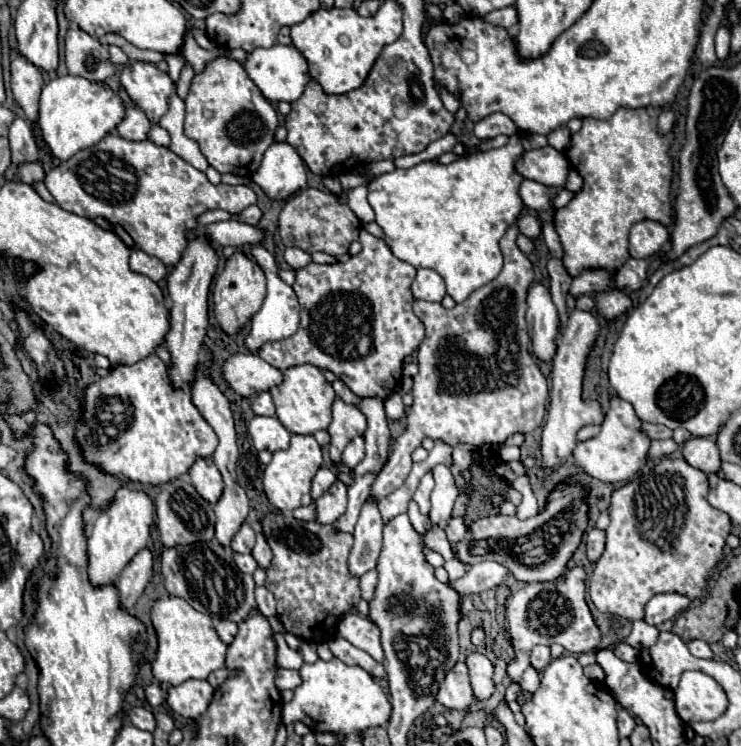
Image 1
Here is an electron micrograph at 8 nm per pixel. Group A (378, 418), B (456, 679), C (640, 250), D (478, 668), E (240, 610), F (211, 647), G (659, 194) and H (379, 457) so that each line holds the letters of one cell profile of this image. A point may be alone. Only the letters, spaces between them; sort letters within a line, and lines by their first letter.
A H
B
C
D
E
F
G

